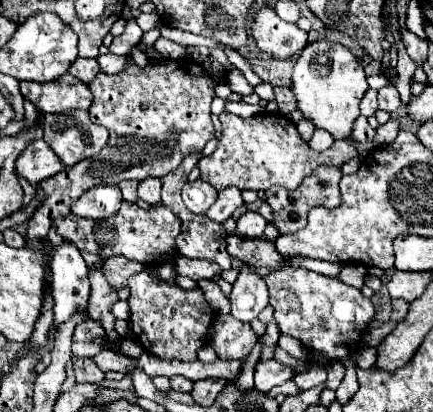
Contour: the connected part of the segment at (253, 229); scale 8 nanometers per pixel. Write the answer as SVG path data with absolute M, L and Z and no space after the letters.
M246 211L236 223L236 233L242 237L262 237L264 227L266 227L266 219L260 213Z

